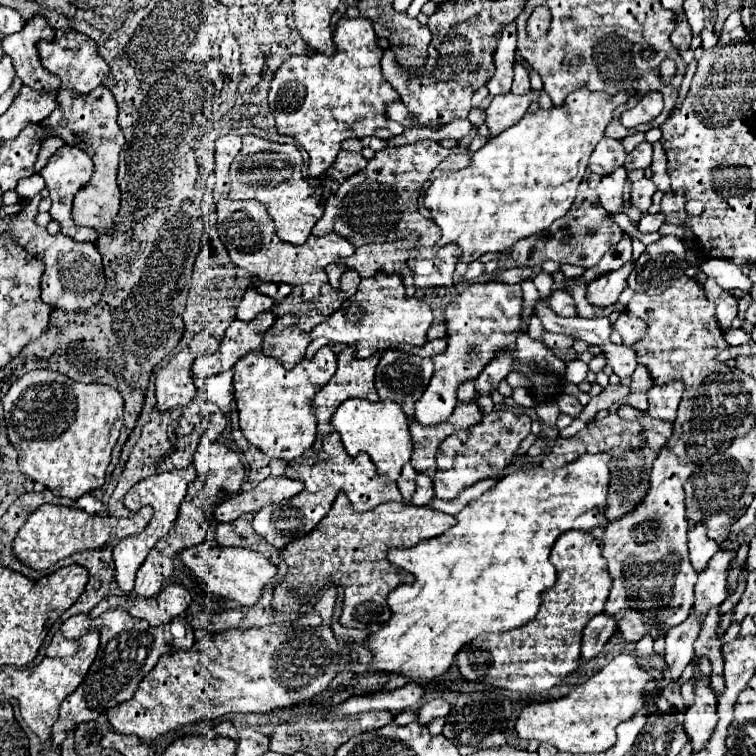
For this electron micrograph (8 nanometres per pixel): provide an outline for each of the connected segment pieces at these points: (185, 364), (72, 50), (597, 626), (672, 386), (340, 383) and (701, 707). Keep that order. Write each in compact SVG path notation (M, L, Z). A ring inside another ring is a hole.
M191 348L181 350L177 356L169 360L157 374L155 388L157 388L157 408L161 412L171 410L175 406L185 406L195 396L195 384L191 378L191 364L195 362L197 354Z
M59 32L59 38L53 42L39 42L39 56L43 66L61 78L61 88L67 88L77 94L89 94L101 86L103 78L109 74L107 62L97 54L97 46L79 32Z
M599 614L593 620L589 620L583 632L583 640L581 640L581 660L583 662L595 658L603 650L607 640L615 634L615 624L617 620L607 614Z
M679 380L663 384L663 386L653 386L647 392L647 396L649 396L647 414L651 418L675 422L675 418L677 418L677 406L679 406L681 396L683 396L683 384Z
M347 346L343 348L343 352L337 356L337 372L335 376L329 380L329 384L325 384L317 396L315 396L315 402L313 402L313 412L317 416L317 422L319 422L319 428L317 428L317 440L313 444L313 450L321 450L321 438L331 432L331 414L339 408L341 402L345 402L347 398L365 398L365 400L371 400L371 402L377 402L379 396L377 396L377 390L375 390L375 384L373 384L373 378L375 378L375 366L379 364L379 358L381 354L377 356L371 356L371 358L357 358L353 354L353 348Z
M697 664L691 682L695 688L695 702L685 710L685 732L693 742L693 750L701 750L717 724L717 698L711 690L709 676L705 676Z

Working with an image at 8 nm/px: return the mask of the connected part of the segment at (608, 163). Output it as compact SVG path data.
M601 138L601 142L597 144L597 148L593 150L591 158L589 158L589 170L597 172L597 174L611 174L613 170L617 170L619 166L623 166L625 162L625 148L621 144L621 140L613 140L613 138Z

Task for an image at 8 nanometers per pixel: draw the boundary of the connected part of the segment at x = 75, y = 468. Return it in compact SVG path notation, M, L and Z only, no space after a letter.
M33 370L3 396L7 434L19 452L19 470L57 496L81 498L103 486L111 450L123 428L123 398L103 384L81 384L51 370Z

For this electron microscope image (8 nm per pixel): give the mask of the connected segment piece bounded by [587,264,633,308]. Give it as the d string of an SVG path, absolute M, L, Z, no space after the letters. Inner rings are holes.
M625 264L623 268L603 274L597 280L593 280L587 288L587 302L599 308L613 306L619 294L623 292L623 288L627 286L627 276L631 274L631 270L633 270L633 264Z

